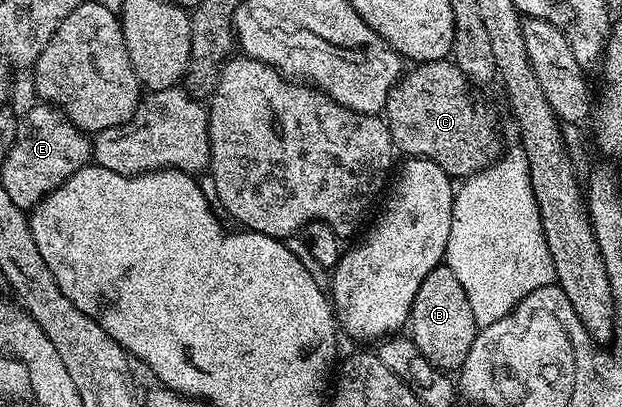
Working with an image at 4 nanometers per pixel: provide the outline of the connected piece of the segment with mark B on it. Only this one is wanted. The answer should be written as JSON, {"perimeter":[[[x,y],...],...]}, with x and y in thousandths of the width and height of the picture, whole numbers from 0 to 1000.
{"perimeter":[[[714,654],[693,663],[693,673],[680,683],[680,703],[674,703],[674,722],[667,722],[654,799],[656,823],[680,880],[711,916],[727,904],[728,912],[738,909],[751,870],[757,870],[768,813],[764,771],[757,771],[757,742],[751,742],[751,722],[744,703],[738,703],[738,683]]]}

